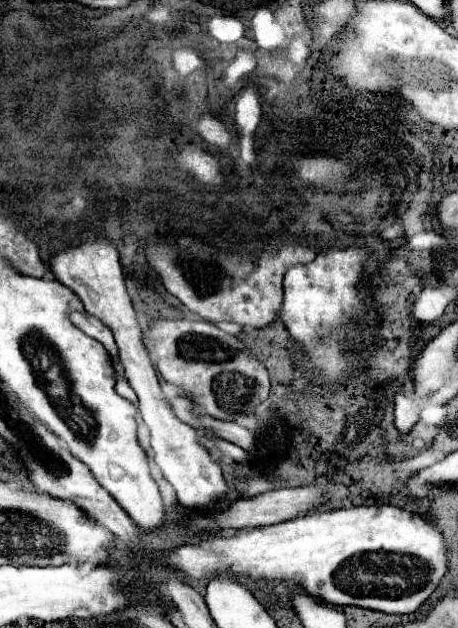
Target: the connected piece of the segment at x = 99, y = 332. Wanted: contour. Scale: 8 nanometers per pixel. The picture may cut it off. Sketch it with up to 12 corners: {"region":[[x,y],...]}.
{"region":[[87,311],[71,313],[71,323],[101,341],[123,375],[117,345],[109,327]]}

